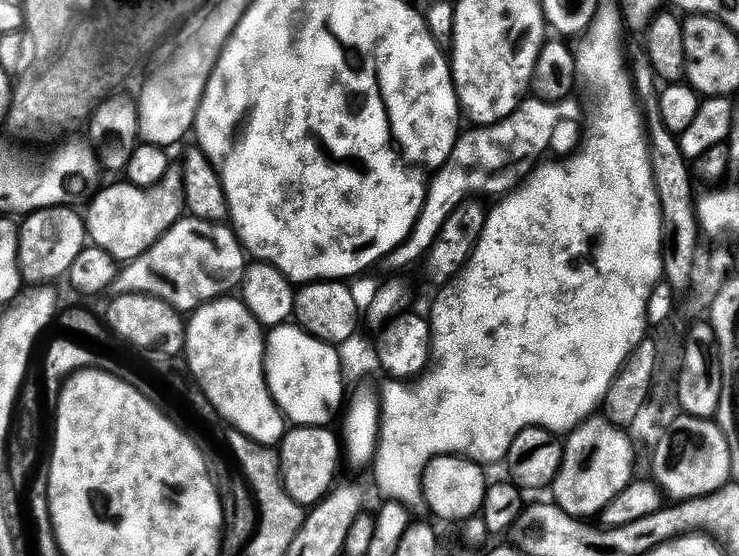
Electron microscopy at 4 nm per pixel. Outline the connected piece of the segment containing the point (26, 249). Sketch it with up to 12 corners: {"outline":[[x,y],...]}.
{"outline":[[75,207],[23,217],[20,275],[48,286],[89,243]]}

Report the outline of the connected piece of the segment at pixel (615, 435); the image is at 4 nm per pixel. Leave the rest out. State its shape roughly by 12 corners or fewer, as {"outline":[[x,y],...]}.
{"outline":[[596,414],[572,429],[551,499],[596,518],[634,479],[625,429]]}

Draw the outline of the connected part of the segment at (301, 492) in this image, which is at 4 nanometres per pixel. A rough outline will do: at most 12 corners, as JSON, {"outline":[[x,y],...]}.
{"outline":[[292,426],[278,445],[294,502],[315,506],[337,483],[331,427]]}

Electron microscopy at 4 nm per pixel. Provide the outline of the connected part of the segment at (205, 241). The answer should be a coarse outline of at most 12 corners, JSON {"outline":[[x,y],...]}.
{"outline":[[181,218],[117,271],[111,291],[177,310],[244,283],[227,223]]}

